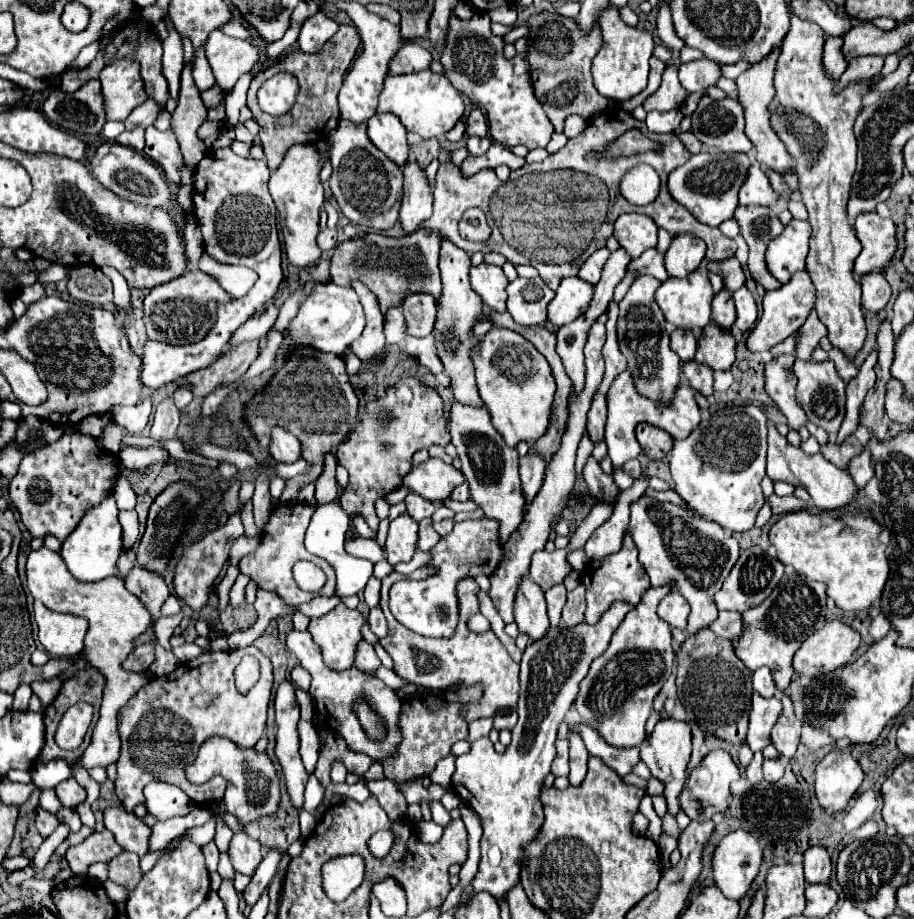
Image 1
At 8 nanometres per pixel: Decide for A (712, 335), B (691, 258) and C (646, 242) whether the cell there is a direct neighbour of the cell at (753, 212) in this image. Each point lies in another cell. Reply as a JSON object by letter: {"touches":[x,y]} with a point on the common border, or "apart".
{"A":"apart","B":"apart","C":"apart"}

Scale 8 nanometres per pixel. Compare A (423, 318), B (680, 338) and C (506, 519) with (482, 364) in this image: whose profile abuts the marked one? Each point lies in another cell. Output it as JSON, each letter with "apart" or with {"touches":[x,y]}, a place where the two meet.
{"A":"apart","B":"apart","C":{"touches":[496,429]}}

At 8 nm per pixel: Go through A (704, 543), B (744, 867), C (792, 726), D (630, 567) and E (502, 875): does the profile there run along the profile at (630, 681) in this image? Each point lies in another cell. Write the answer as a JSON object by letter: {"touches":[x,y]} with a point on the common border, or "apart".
{"A":{"touches":[664,585]},"B":"apart","C":"apart","D":{"touches":[641,596]},"E":{"touches":[600,655]}}

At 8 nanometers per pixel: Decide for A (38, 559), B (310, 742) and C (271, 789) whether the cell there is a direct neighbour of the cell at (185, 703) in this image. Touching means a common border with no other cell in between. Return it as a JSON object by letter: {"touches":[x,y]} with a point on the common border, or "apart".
{"A":{"touches":[116,719]},"B":"apart","C":{"touches":[197,752]}}

